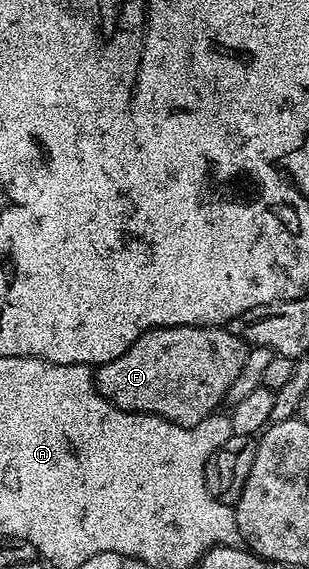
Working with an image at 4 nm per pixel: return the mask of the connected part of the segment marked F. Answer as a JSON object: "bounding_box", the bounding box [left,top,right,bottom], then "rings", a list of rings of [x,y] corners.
{"bounding_box":[96,325,248,429],"rings":[[[176,325],[166,329],[148,329],[139,339],[135,339],[126,353],[119,355],[119,359],[111,359],[111,363],[96,366],[97,391],[126,413],[154,413],[157,417],[189,429],[218,412],[219,406],[225,401],[226,391],[242,370],[248,353],[245,342],[231,335],[225,327]]]}

